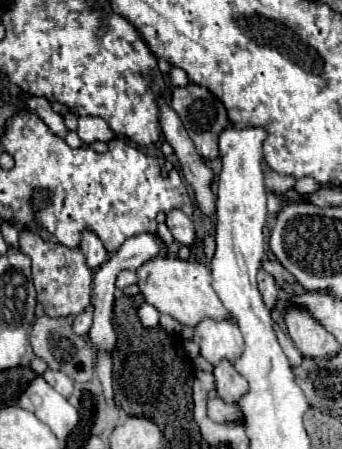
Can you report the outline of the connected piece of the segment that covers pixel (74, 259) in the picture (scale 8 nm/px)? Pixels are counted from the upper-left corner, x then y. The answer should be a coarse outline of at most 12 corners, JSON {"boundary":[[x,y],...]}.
{"boundary":[[21,231],[37,301],[49,317],[91,303],[83,251]]}

